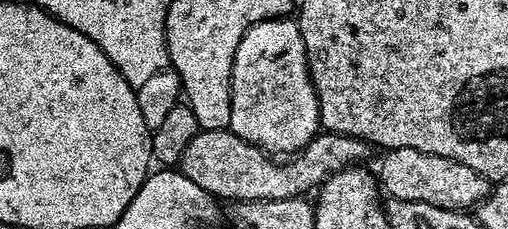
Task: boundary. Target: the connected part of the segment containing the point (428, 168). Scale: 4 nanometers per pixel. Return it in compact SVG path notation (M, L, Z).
M418 149L385 150L383 155L384 160L378 170L378 183L385 196L401 198L402 201L425 202L461 212L489 198L490 181L474 173L470 165L450 161L446 157L434 157L430 153L418 153Z

